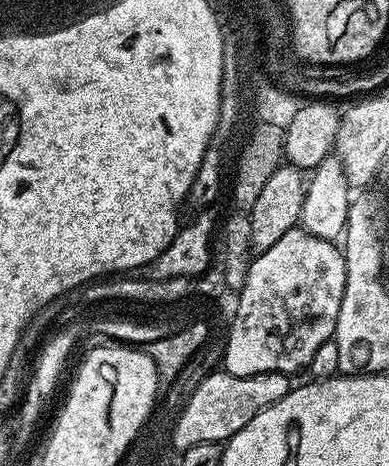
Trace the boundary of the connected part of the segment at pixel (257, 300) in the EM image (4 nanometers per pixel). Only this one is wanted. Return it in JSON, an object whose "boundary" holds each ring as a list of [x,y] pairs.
{"boundary":[[[301,227],[289,230],[275,245],[260,252],[248,266],[245,285],[239,292],[236,313],[230,320],[227,343],[223,345],[223,369],[235,377],[251,377],[273,371],[295,375],[301,369],[306,370],[318,346],[335,334],[346,280],[344,255],[338,244],[310,235]]]}

